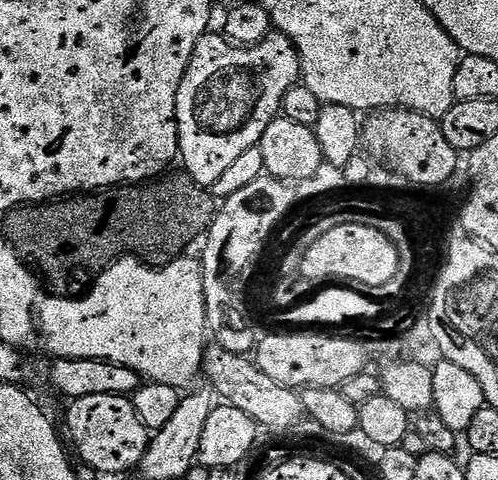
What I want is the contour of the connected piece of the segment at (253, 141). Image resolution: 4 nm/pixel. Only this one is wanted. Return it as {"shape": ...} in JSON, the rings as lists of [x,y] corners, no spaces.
{"shape":[[[209,33],[203,35],[198,41],[198,45],[194,45],[194,57],[190,57],[190,65],[186,69],[186,73],[182,77],[182,85],[178,89],[178,97],[176,98],[176,131],[180,135],[180,149],[178,152],[179,162],[184,162],[183,170],[194,180],[199,187],[210,189],[214,185],[214,181],[218,181],[218,177],[222,177],[224,170],[239,157],[241,153],[246,153],[246,149],[257,146],[262,137],[262,133],[266,133],[266,129],[281,114],[280,106],[286,97],[286,93],[291,87],[297,86],[300,74],[300,54],[296,51],[296,46],[282,34],[273,33],[267,35],[258,45],[253,47],[242,47],[233,45],[224,38],[220,33]]]}

